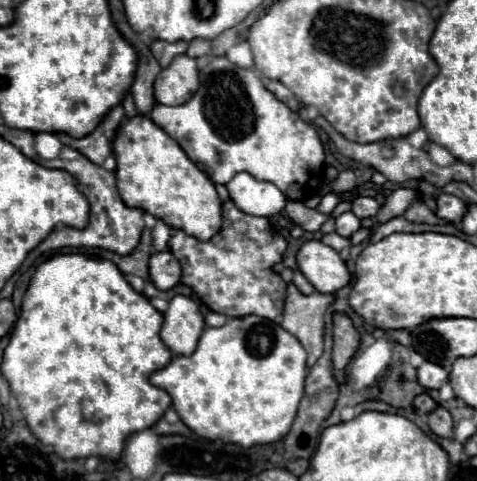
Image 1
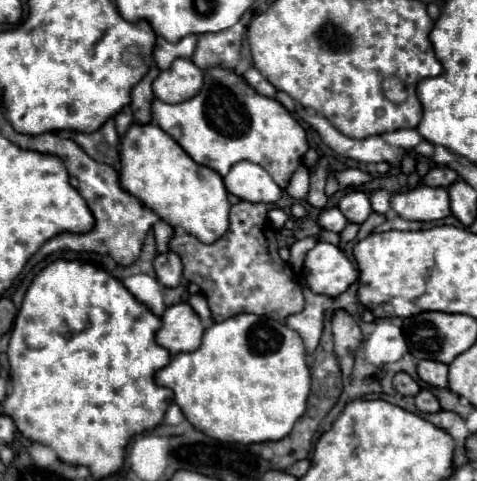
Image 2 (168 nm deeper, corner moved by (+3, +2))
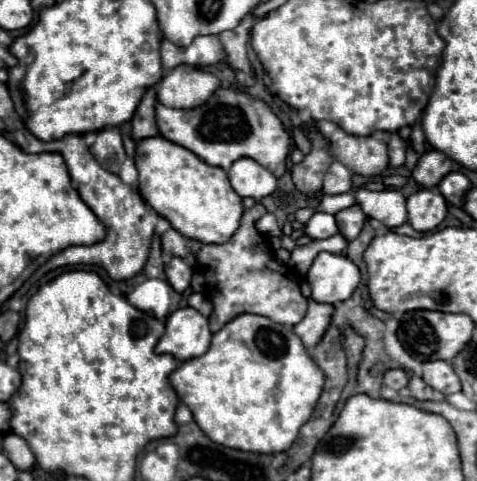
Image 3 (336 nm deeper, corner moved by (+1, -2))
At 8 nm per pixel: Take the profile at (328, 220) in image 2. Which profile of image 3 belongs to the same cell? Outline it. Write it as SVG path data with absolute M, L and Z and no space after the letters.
M314 213L306 225L294 221L292 227L304 231L304 235L310 239L328 239L338 233L334 215L328 215L328 213Z

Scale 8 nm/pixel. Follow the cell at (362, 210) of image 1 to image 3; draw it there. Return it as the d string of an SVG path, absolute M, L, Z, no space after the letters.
M358 205L354 207L348 207L340 213L336 213L336 225L338 225L338 231L340 235L346 239L346 241L352 241L356 239L356 235L362 231L362 225L366 223L366 215L364 211L360 211Z

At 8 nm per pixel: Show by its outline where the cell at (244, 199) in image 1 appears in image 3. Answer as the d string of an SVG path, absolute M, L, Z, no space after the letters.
M250 157L234 161L228 169L228 179L240 197L254 197L256 201L276 189L276 177Z

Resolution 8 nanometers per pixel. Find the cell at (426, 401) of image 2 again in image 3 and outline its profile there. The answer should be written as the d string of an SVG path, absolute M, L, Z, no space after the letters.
M410 375L408 391L410 391L410 395L412 395L414 399L420 399L420 401L424 401L424 399L438 399L438 393L436 393L432 387L428 387L428 385L422 381L422 377L418 377L418 375Z

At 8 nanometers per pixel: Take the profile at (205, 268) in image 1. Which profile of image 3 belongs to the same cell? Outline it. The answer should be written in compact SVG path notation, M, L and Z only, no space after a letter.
M256 203L242 215L240 229L232 235L230 241L222 245L204 245L194 241L192 245L192 253L204 269L206 285L210 289L208 297L214 305L214 311L210 315L212 333L220 331L220 327L224 327L228 321L242 313L264 315L280 325L296 325L308 309L308 301L300 293L298 271L294 273L290 267L274 261L276 257L272 253L268 237L260 235L254 227L254 221L260 219L264 213L264 205Z

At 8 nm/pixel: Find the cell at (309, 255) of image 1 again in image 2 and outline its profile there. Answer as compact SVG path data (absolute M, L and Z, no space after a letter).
M318 241L316 247L306 253L302 273L314 293L328 297L338 297L358 279L358 271L344 251L326 241Z

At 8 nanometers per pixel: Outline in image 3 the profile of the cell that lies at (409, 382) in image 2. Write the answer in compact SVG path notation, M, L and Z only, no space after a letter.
M388 369L388 371L384 373L382 381L384 381L384 385L388 385L388 387L400 391L402 387L408 385L408 375L406 375L404 369Z

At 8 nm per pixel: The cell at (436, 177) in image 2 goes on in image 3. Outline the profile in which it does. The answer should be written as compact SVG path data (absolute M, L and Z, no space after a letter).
M426 151L416 167L412 169L412 177L416 179L416 183L420 183L426 189L432 189L440 183L440 179L452 169L452 161L442 153L442 151Z

